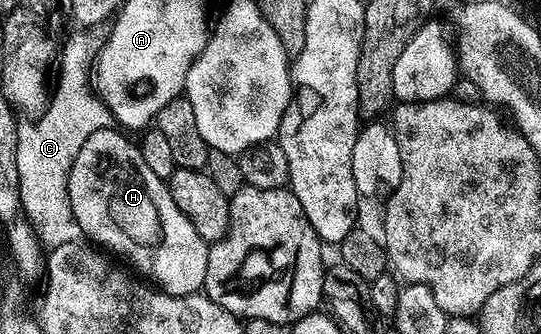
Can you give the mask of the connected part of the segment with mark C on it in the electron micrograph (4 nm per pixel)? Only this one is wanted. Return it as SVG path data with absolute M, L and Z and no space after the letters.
M73 44L71 51L63 55L63 64L59 67L59 84L56 87L54 84L49 102L38 116L40 119L36 123L19 123L19 206L27 222L39 236L40 244L47 249L77 243L84 238L81 225L77 225L73 217L73 205L69 205L69 173L77 153L81 153L81 145L85 145L85 141L89 141L93 133L112 122L107 107L93 90L93 79L89 74L92 67L92 56L87 56L87 51L81 44Z

